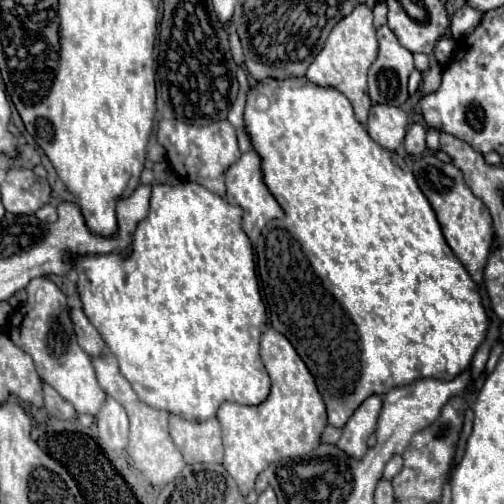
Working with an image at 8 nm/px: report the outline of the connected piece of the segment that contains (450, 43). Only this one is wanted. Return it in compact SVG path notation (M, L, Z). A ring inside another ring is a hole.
M450 36L440 38L438 44L436 44L436 48L434 48L436 60L438 60L440 64L448 64L448 62L452 60L452 56L454 56L454 46L456 46L454 38L450 38Z

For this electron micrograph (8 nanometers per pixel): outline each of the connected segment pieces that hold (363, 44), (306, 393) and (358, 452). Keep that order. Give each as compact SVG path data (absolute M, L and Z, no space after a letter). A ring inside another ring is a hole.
M358 4L350 16L346 16L332 28L324 50L310 64L306 78L318 86L332 86L338 92L342 92L352 102L358 122L366 124L372 106L368 96L366 76L368 76L368 68L376 60L376 54L378 54L378 42L376 42L376 28L372 26L372 10L364 4Z
M268 328L262 334L260 356L272 380L272 392L268 400L258 406L224 402L216 416L222 426L224 468L236 480L242 496L248 496L254 490L256 476L270 464L278 462L280 458L294 458L312 452L320 444L322 432L328 424L326 406L318 394L312 374L292 344L274 328Z
M370 396L352 414L352 418L344 426L342 438L336 444L336 446L340 446L340 450L344 450L344 454L348 454L356 460L360 460L366 454L366 450L368 450L366 440L376 430L376 420L378 420L380 408L382 408L382 398Z

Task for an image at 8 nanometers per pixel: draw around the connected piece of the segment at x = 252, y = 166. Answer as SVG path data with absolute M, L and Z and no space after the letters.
M248 150L240 156L238 162L234 162L228 170L226 170L226 200L230 200L232 204L240 206L244 210L244 218L242 218L242 226L244 232L248 234L248 238L254 242L262 228L274 220L274 218L284 218L284 210L280 208L280 204L276 202L276 198L270 194L268 186L264 184L262 178L262 158L256 154L256 150Z

